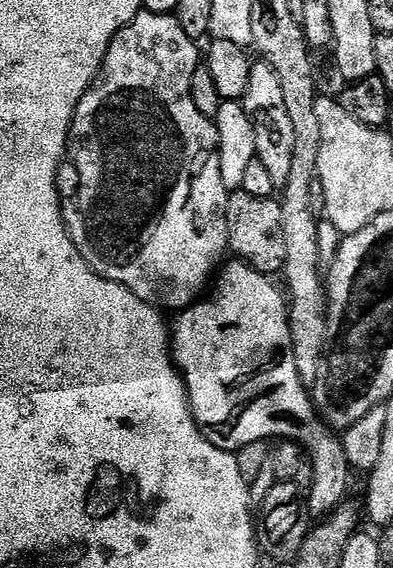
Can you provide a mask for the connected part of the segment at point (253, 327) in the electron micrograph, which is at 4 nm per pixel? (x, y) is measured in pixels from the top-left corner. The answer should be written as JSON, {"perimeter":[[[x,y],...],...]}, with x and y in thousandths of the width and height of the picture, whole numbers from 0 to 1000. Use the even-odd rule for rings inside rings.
{"perimeter":[[[598,454],[585,461],[565,467],[562,477],[555,481],[552,491],[545,495],[542,505],[534,509],[524,525],[509,526],[486,537],[483,542],[468,542],[453,551],[455,556],[445,563],[445,577],[430,585],[430,618],[435,632],[448,648],[455,650],[455,660],[466,665],[466,678],[476,683],[476,699],[481,701],[481,715],[486,727],[517,768],[542,785],[552,785],[575,796],[606,796],[611,789],[634,785],[634,778],[748,778],[776,790],[779,808],[786,812],[786,831],[791,824],[791,838],[802,843],[802,854],[791,859],[791,868],[779,868],[776,886],[781,900],[794,910],[819,912],[832,908],[847,896],[863,893],[885,879],[883,857],[893,852],[893,838],[898,826],[878,806],[878,792],[873,790],[873,776],[845,755],[835,754],[814,736],[802,715],[794,692],[786,688],[784,678],[766,673],[766,665],[756,658],[756,630],[746,630],[746,602],[740,600],[740,567],[735,562],[735,535],[725,526],[723,516],[697,500],[687,484],[659,479],[651,472],[639,472],[616,458]]]}

